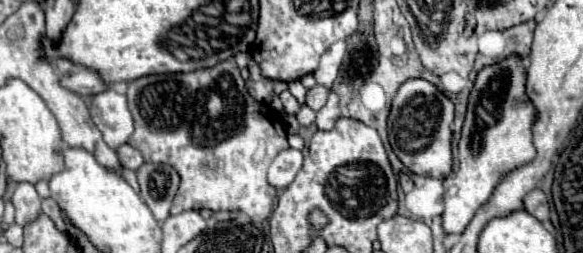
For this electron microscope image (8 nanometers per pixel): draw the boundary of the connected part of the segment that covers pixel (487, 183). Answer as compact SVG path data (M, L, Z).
M510 55L500 63L482 67L476 75L468 99L468 111L458 143L460 167L444 179L444 231L462 233L474 213L490 199L494 187L514 169L530 163L536 155L532 141L532 125L538 111L526 95L526 71L518 55Z

